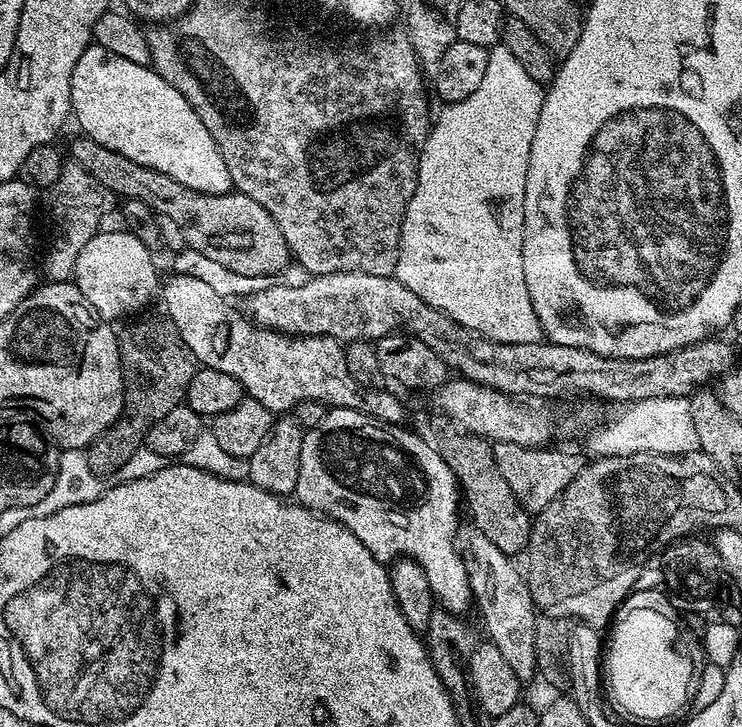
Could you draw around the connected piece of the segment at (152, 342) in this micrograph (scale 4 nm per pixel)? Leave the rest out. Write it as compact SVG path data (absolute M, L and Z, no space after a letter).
M135 320L129 328L121 327L118 332L120 364L124 368L124 408L112 426L86 449L90 470L102 478L109 478L119 468L126 467L132 455L145 447L154 422L166 418L187 397L190 378L194 378L198 367L172 320Z

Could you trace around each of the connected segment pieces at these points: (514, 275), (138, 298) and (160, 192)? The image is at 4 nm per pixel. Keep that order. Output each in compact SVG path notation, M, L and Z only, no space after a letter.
M497 46L488 53L488 65L482 83L478 90L470 94L470 98L462 98L462 102L444 104L441 107L440 117L435 117L431 125L428 138L419 149L418 182L410 202L406 206L406 214L400 231L400 249L398 250L398 266L395 270L396 279L402 282L422 302L437 308L446 314L455 324L466 326L471 332L480 336L502 342L503 344L521 344L522 342L541 343L542 333L538 314L534 314L534 302L530 302L530 290L526 290L526 270L522 270L522 234L524 233L524 199L526 198L526 174L530 166L530 146L534 146L534 130L540 125L542 106L546 99L545 89L518 63L518 58L510 54L502 46Z
M118 228L118 230L100 230L94 237L90 239L90 241L82 248L82 252L78 254L77 258L77 264L76 264L76 272L74 275L74 282L78 286L78 290L82 290L82 294L86 298L86 302L88 305L99 314L100 317L102 317L104 320L109 322L117 322L116 320L120 320L123 318L123 316L131 317L133 314L131 312L136 312L139 310L139 308L144 308L147 306L148 303L151 302L152 299L157 299L158 293L161 291L162 288L162 276L159 276L158 273L156 273L156 264L154 261L152 261L153 253L151 252L151 249L148 249L148 247L145 246L143 242L141 242L140 239L136 235L134 235L132 232L129 232L125 229Z
M86 135L77 137L72 144L71 159L98 178L103 186L108 186L118 198L135 197L146 202L153 212L174 218L174 222L178 222L178 230L182 230L185 245L191 251L204 254L244 276L276 276L288 268L292 256L286 238L282 236L282 230L278 230L278 222L274 222L274 218L270 218L268 211L258 206L254 198L246 198L246 194L235 190L226 194L190 190L190 186L174 182L174 178L162 174L162 170L130 162L130 158L114 150L106 150L106 146Z

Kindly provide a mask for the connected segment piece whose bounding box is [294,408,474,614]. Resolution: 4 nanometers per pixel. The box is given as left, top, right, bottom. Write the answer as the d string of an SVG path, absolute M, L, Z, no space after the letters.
M329 408L326 418L322 418L318 426L305 431L302 458L298 462L295 499L305 508L311 508L313 512L321 513L330 517L331 520L336 520L342 526L346 526L346 530L350 530L350 534L354 534L354 538L358 538L358 542L362 542L362 546L366 546L366 550L370 550L370 554L374 554L374 558L378 558L381 562L391 562L401 558L418 562L422 570L426 570L426 578L430 578L430 590L436 595L437 605L445 612L467 613L467 608L471 609L474 601L472 589L468 585L469 567L458 547L458 528L456 532L456 515L462 512L462 492L458 487L458 478L452 473L450 466L446 466L446 462L440 457L435 447L425 437L424 441L419 436L419 431L413 430L411 434L400 434L398 442L406 446L412 454L420 456L418 460L426 468L428 478L430 478L428 502L416 510L392 510L386 502L370 500L370 498L364 500L360 494L350 494L350 486L342 484L344 482L342 476L346 476L342 472L348 472L348 456L342 456L342 454L348 452L346 448L348 444L344 444L344 440L348 440L346 434L350 434L350 430L358 430L358 426L360 426L360 411L357 408Z

